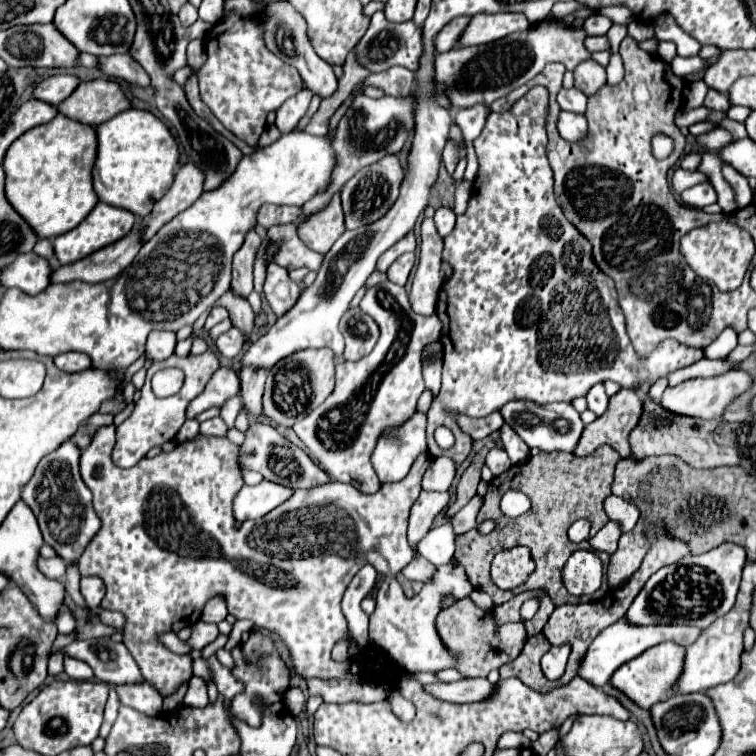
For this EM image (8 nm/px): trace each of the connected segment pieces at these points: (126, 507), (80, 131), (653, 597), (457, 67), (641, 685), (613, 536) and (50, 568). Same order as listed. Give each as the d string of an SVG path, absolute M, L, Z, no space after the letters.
M111 424L111 426L101 426L101 428L97 428L97 432L91 436L89 448L83 450L83 454L81 454L79 472L81 472L81 478L83 478L85 486L93 492L93 508L95 508L97 516L101 518L101 530L93 536L93 542L89 542L89 546L83 550L83 554L81 554L81 558L79 558L79 574L81 574L81 576L97 576L97 578L101 578L101 580L105 582L107 594L105 594L105 598L103 598L103 602L101 602L101 608L103 608L103 610L119 610L119 612L125 614L127 624L125 624L123 642L125 642L125 646L131 650L131 654L133 654L133 658L135 658L135 662L137 662L137 666L139 666L139 670L141 670L141 674L143 674L143 678L149 680L153 686L157 686L157 690L159 690L163 696L175 692L181 682L187 682L187 680L193 676L193 672L191 672L191 656L173 654L171 650L167 650L167 648L157 640L157 634L161 634L161 632L179 632L179 630L185 628L185 626L193 626L193 624L199 620L205 602L207 602L209 598L217 596L217 594L227 596L229 614L233 614L237 620L251 620L255 626L279 634L279 636L285 640L285 644L287 644L287 648L289 648L289 652L291 652L291 660L293 660L295 670L297 670L301 676L305 676L305 678L349 678L349 680L357 680L359 674L361 674L360 665L358 663L353 664L352 662L333 662L331 650L333 650L335 642L346 638L347 640L351 640L351 638L349 638L349 630L347 630L345 616L341 614L341 598L343 598L343 592L345 592L345 588L349 586L351 578L353 578L353 576L359 572L359 568L361 568L363 564L367 564L367 562L373 564L373 566L377 568L377 572L385 574L385 580L381 582L381 586L379 586L379 590L377 590L377 598L375 598L375 600L377 600L377 608L375 608L375 612L371 614L371 622L369 622L369 638L371 638L371 642L373 642L379 650L383 650L385 654L389 654L389 658L391 658L397 666L401 666L401 668L405 668L405 670L417 670L417 672L425 672L425 670L427 670L427 672L433 672L433 674L435 674L435 672L449 670L449 668L455 668L455 666L457 666L459 654L453 654L453 652L441 642L441 636L437 634L437 628L435 628L435 618L437 618L437 614L439 614L439 602L441 602L441 596L443 596L445 592L451 592L457 600L461 600L461 598L465 598L465 596L473 590L473 586L467 582L467 576L465 576L463 566L459 566L459 564L453 562L453 560L451 560L447 566L441 566L439 572L437 572L437 576L435 576L435 580L433 580L431 584L425 584L423 590L415 594L413 598L403 598L403 590L401 590L399 582L395 580L395 574L397 574L399 570L403 570L403 568L411 562L411 558L413 558L413 550L411 550L411 546L409 546L407 541L408 518L410 508L421 492L421 481L425 470L427 470L427 466L429 466L429 462L431 462L429 456L427 456L427 452L423 452L423 454L415 460L415 464L413 464L411 472L407 474L407 478L397 483L383 484L379 492L375 492L375 494L363 494L363 492L359 492L355 486L349 486L349 484L343 484L343 482L327 482L325 486L311 486L309 490L297 490L297 492L293 494L293 498L289 498L287 502L283 502L281 506L277 506L275 512L269 512L269 514L267 514L265 518L261 518L261 520L247 520L247 522L243 522L243 524L239 526L237 520L233 518L233 510L231 510L233 498L237 496L237 490L241 488L241 482L243 482L241 472L239 472L239 464L237 464L237 450L239 450L239 448L237 448L235 444L231 444L227 438L207 438L207 436L197 434L193 440L183 442L183 444L177 444L177 448L175 448L173 452L167 452L167 454L161 452L161 454L155 456L155 458L143 458L137 466L127 468L127 470L121 470L121 468L113 466L113 462L111 462L113 444L115 444L115 426L113 426L113 424Z
M57 114L57 118L49 122L49 126L37 126L37 130L29 130L29 134L23 134L19 140L13 142L13 146L9 146L3 162L7 174L5 182L7 200L41 238L55 238L59 234L65 234L71 228L79 226L93 210L93 206L99 202L93 190L95 160L97 160L95 126L87 126L77 120L71 120L65 114Z
M721 544L705 554L699 556L687 556L683 558L681 564L673 566L665 566L659 572L655 572L647 584L643 586L643 590L639 592L639 596L633 600L625 620L631 624L687 624L687 626L697 626L697 628L705 628L709 626L709 622L717 620L719 616L727 614L731 610L731 606L735 604L735 596L739 590L739 582L741 582L741 570L745 566L745 550L737 544Z
M549 20L533 24L525 32L509 34L509 38L501 38L491 44L459 46L457 50L437 54L437 82L447 86L445 94L453 110L475 104L489 106L493 100L527 84L549 62L561 62L567 70L573 70L579 62L587 60L591 54L583 46L585 36L587 34L583 30L573 30L557 20Z
M663 642L661 646L653 646L645 650L645 654L639 654L635 660L629 660L625 666L621 666L621 670L613 674L611 684L621 692L625 692L641 708L649 708L677 694L675 684L677 684L677 678L681 678L683 664L685 664L685 648L677 646L675 642Z
M607 522L593 538L593 548L595 550L603 550L612 555L617 550L617 540L619 540L621 532L619 532L619 526L615 522Z
M39 558L37 566L47 578L61 580L65 576L65 562L61 558Z

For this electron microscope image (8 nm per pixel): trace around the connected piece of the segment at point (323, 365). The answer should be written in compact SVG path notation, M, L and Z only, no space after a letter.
M307 348L301 352L293 354L295 362L301 362L303 366L309 366L313 370L313 398L309 400L312 408L317 408L331 392L335 386L335 360L333 352L329 348Z

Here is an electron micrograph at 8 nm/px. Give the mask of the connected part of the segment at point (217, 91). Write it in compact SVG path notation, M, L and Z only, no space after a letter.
M229 14L229 18L219 20L207 34L209 40L205 40L205 50L207 50L207 62L203 64L203 68L199 70L199 92L201 92L201 100L207 104L207 108L215 114L215 118L227 128L231 130L237 138L241 138L243 142L247 142L249 146L257 146L259 136L265 128L267 122L267 114L271 110L277 110L287 98L295 96L301 88L303 88L303 80L299 76L299 72L289 64L285 64L283 60L277 58L275 54L271 54L265 48L263 42L263 32L257 26L257 22L251 16L237 16L237 14Z

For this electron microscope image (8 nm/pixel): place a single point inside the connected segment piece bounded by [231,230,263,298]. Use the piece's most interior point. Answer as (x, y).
(242, 283)

